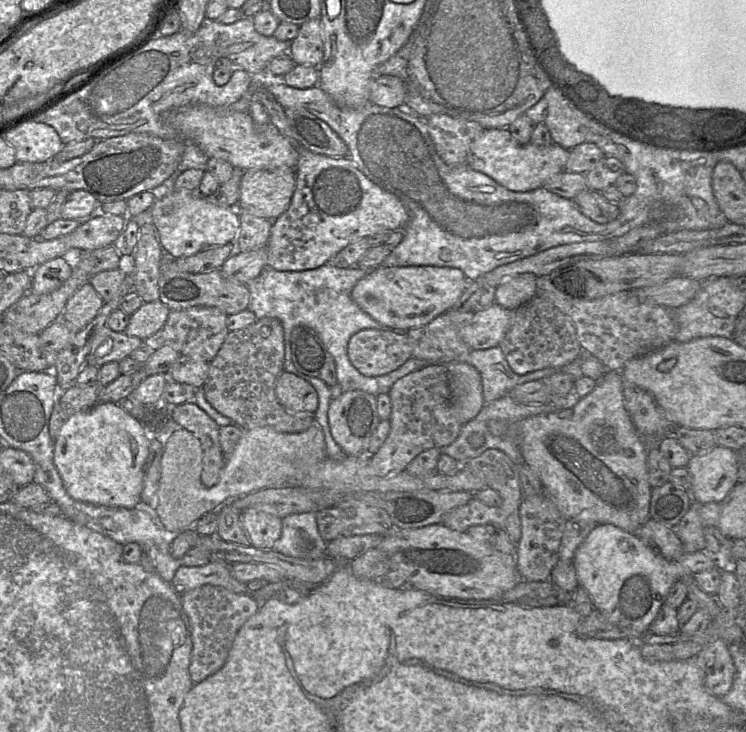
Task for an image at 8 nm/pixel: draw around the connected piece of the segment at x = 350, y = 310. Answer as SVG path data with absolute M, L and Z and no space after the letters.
M330 264L302 271L278 271L267 267L259 276L246 284L250 293L247 309L254 312L256 319L264 317L276 318L283 326L283 370L306 380L315 388L318 394L318 406L314 413L315 423L323 431L327 457L335 461L343 461L347 455L334 440L330 431L328 421L328 408L331 402L330 387L321 379L306 375L294 366L291 359L290 345L290 336L293 328L296 326L308 326L317 332L328 352L334 358L337 383L342 387L343 392L361 390L374 396L380 393L388 394L399 379L428 364L422 359L411 357L393 372L371 377L361 374L350 362L347 354L348 342L355 333L364 329L388 329L364 312L351 298L354 286L370 270L358 266L339 268Z

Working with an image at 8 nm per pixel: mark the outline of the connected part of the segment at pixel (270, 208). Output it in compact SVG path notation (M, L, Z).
M294 169L245 170L240 182L238 208L273 221L289 208L295 185Z

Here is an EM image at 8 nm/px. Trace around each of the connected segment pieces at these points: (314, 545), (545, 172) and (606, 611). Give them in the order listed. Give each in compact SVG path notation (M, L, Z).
M315 512L282 518L280 538L272 549L287 556L320 559L327 556L327 543L320 535Z
M485 129L472 142L466 164L508 190L528 192L542 188L553 176L565 171L568 157L569 151L554 143L546 147L520 145L507 129Z
M612 524L597 525L578 547L573 558L578 586L586 589L591 596L595 610L616 626L631 629L642 635L650 633L649 628L662 608L673 584L686 575L694 575L716 567L705 552L684 552L679 560L667 560L646 545L635 533L624 531Z

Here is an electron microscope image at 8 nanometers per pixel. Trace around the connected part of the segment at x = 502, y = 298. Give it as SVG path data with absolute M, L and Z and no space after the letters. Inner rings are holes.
M533 274L510 277L496 286L495 304L513 311L537 295L537 278Z

